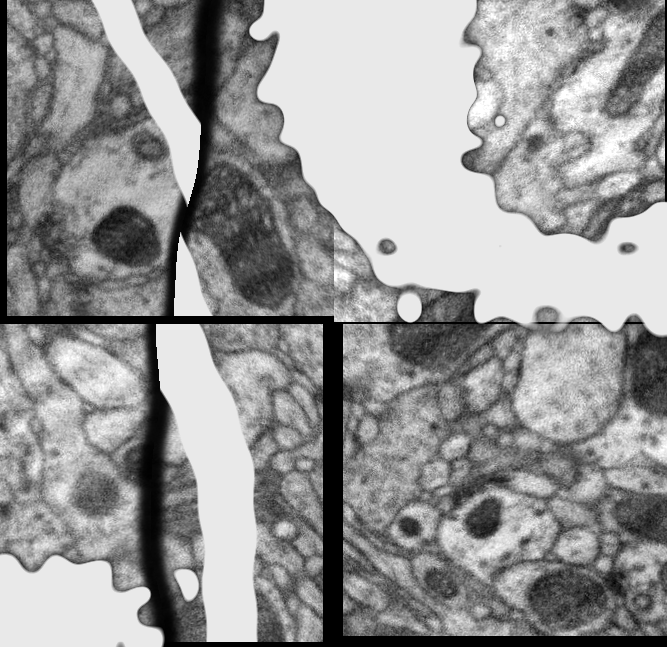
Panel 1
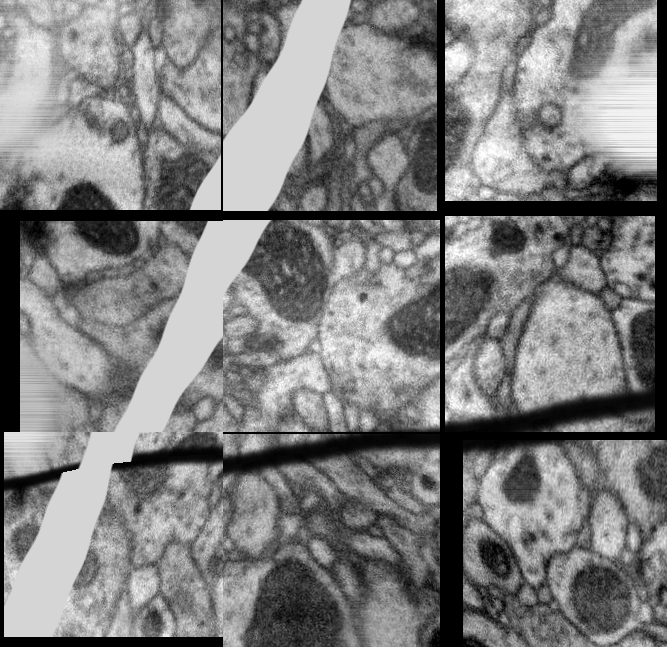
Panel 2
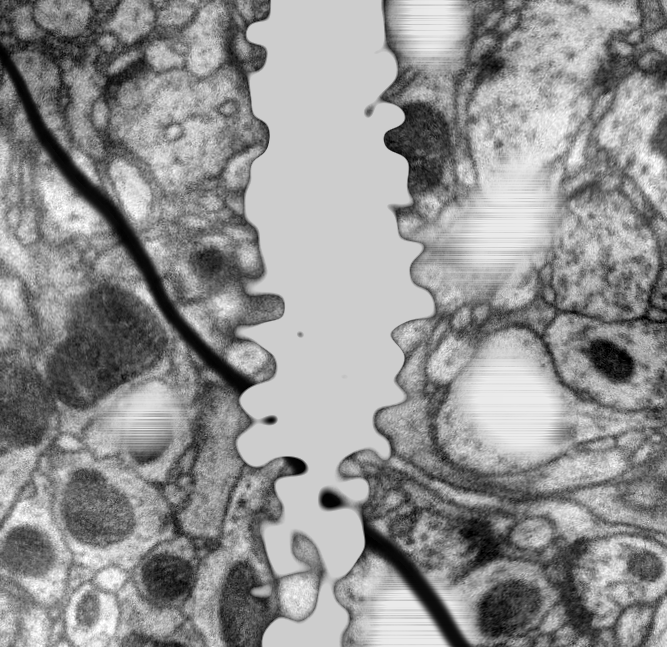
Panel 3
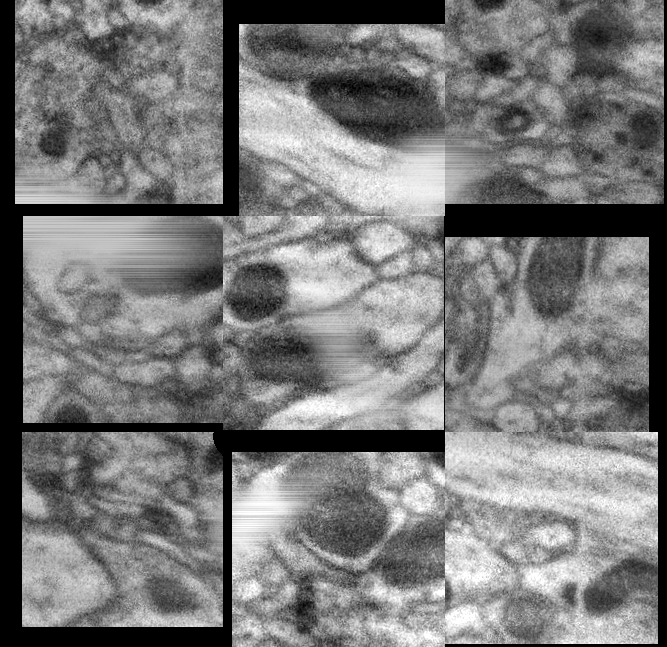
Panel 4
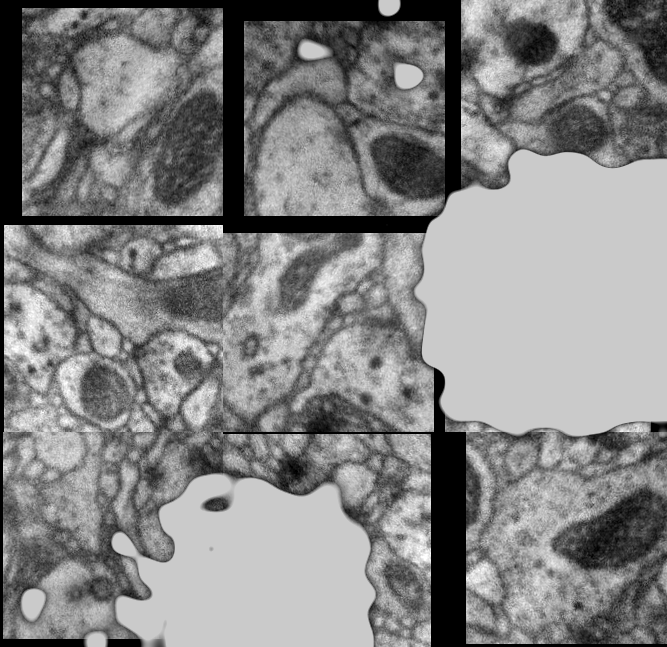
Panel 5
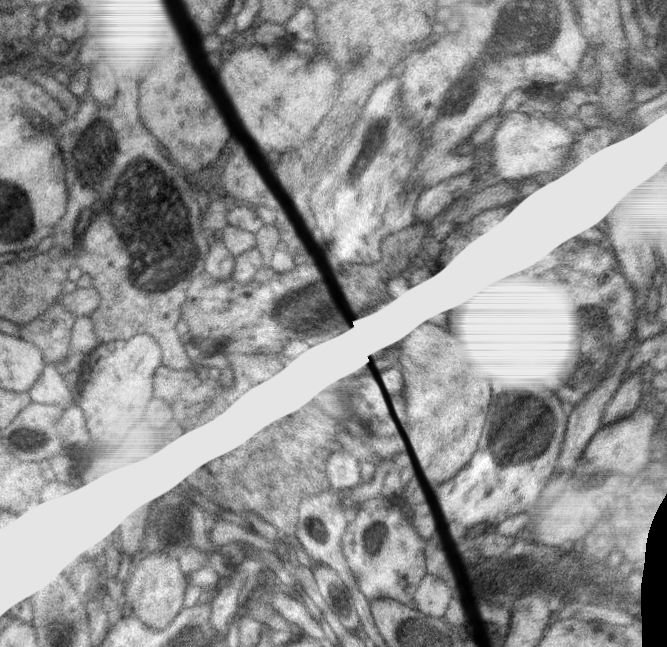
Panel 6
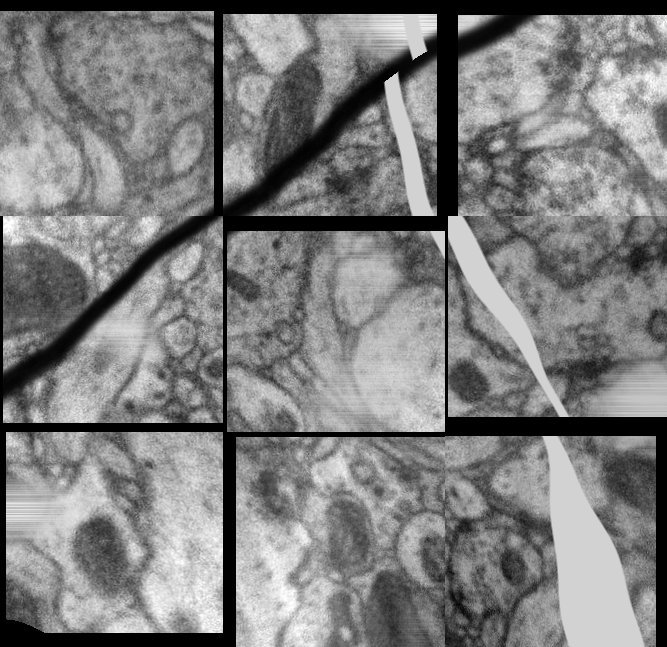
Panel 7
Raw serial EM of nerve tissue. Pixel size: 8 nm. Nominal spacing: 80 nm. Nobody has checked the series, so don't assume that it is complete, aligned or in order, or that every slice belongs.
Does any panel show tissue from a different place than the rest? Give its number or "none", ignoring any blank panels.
4

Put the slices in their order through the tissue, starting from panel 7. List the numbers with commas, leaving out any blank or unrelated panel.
7, 3, 5, 2, 1, 6

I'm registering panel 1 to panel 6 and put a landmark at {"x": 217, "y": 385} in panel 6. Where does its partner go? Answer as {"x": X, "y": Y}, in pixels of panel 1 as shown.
{"x": 359, "y": 425}

